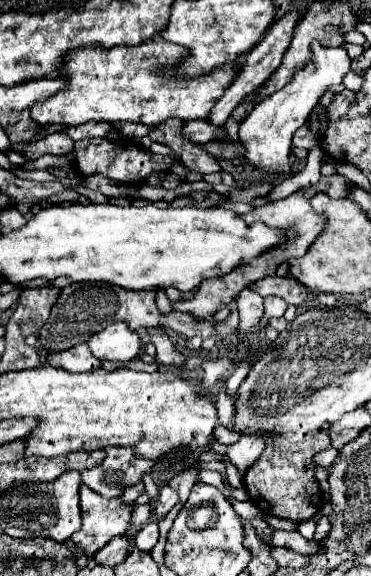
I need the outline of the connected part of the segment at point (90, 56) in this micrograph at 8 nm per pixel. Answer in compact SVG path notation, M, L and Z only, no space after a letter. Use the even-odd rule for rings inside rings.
M155 37L151 41L145 41L137 47L113 47L109 51L105 49L79 49L65 57L65 63L61 65L61 73L69 77L69 85L53 95L51 99L37 101L31 109L31 117L39 123L59 123L59 125L83 125L89 121L131 121L131 123L143 123L143 125L159 125L171 117L177 117L181 121L195 121L195 119L207 119L213 105L223 97L225 89L233 83L233 79L239 73L237 63L229 63L225 67L215 69L209 75L195 77L195 79L177 79L177 77L163 77L157 71L157 65L177 65L187 55L185 47L179 47L171 41L165 41L161 37Z

